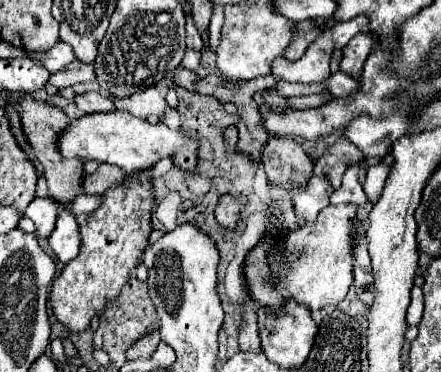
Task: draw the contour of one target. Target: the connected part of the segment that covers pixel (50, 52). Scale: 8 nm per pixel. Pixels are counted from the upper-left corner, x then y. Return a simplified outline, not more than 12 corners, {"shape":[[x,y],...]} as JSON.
{"shape":[[57,45],[39,51],[25,51],[29,59],[57,73],[75,59],[71,45]]}

